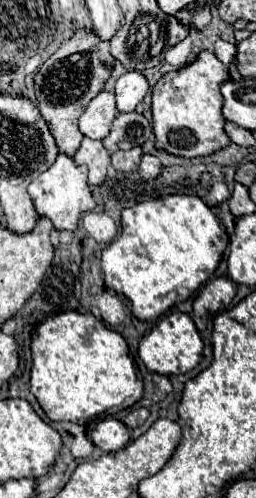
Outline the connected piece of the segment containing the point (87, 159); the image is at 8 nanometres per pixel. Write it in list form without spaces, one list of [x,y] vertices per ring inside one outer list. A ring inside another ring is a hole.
[[[84,137],[74,159],[78,165],[88,167],[88,183],[90,185],[98,185],[104,181],[106,169],[110,165],[110,151],[102,145],[102,141]]]

